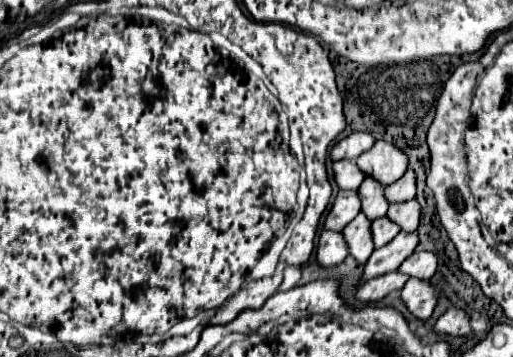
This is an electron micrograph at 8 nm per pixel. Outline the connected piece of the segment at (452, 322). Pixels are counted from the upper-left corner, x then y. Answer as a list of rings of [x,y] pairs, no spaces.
[[[447,309],[433,325],[435,333],[441,335],[467,335],[471,331],[469,319],[461,309]]]

